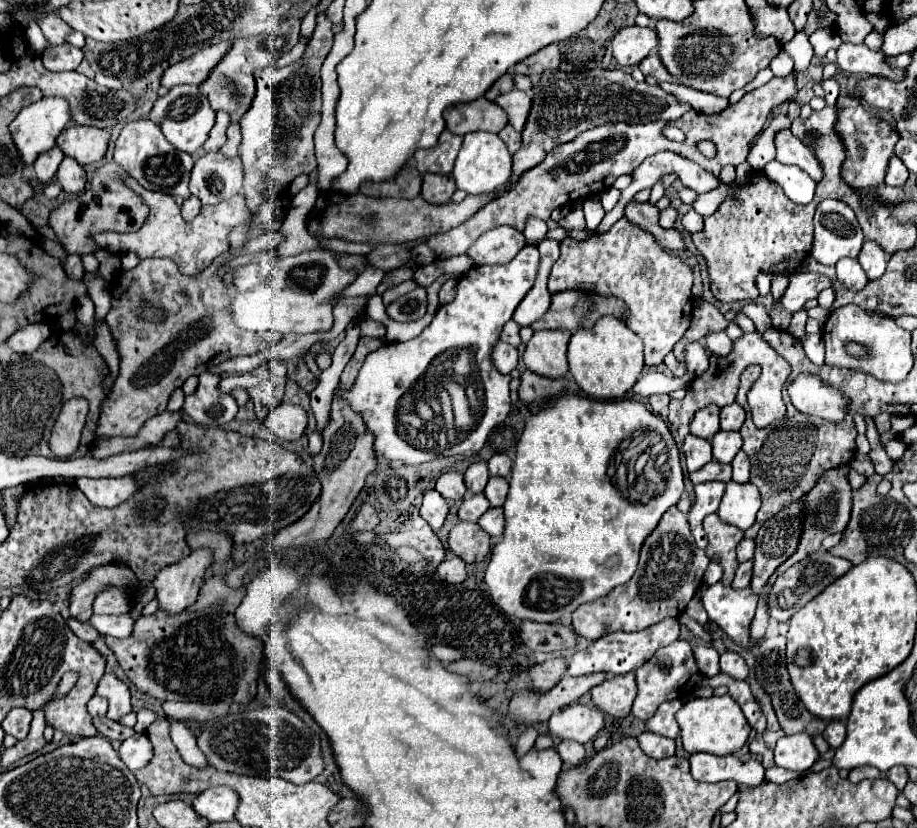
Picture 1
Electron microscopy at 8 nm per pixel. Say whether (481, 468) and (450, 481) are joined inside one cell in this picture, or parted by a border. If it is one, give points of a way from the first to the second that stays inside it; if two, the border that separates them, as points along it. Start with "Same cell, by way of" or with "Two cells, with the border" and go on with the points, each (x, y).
Two cells, with the border (463, 470), (464, 483), (465, 486), (468, 488), (469, 492)

